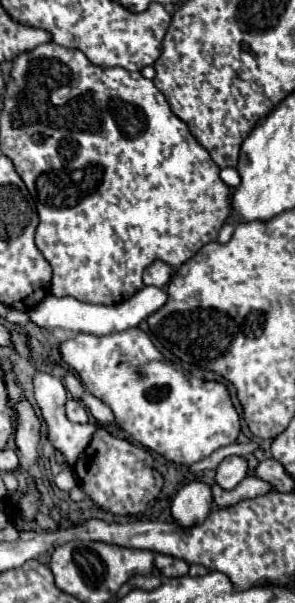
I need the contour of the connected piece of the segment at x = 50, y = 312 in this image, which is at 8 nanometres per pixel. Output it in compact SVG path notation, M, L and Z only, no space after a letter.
M144 287L140 289L132 299L120 303L120 305L92 305L92 303L82 303L74 297L60 297L56 299L54 295L48 295L40 305L36 305L28 315L34 325L44 327L44 329L68 329L74 333L90 333L90 335L110 335L118 331L126 331L130 327L136 327L140 321L144 321L148 315L158 311L166 303L166 293L164 289L158 287Z

